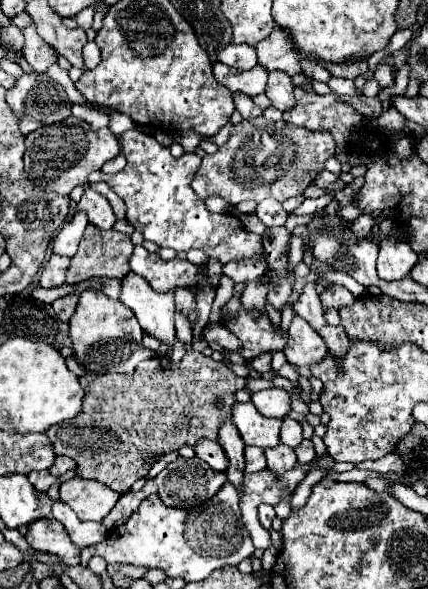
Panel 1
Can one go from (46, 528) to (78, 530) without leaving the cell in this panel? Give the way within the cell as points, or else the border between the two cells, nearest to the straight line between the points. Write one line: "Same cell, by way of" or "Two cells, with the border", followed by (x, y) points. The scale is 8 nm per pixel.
Two cells, with the border (52, 518), (58, 519), (63, 524), (64, 530), (67, 531), (67, 533), (69, 534), (71, 541), (81, 550)

